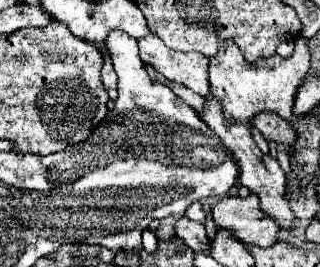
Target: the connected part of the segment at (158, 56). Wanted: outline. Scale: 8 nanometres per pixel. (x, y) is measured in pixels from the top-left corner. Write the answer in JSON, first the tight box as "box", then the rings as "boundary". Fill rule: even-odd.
{"box":[137,32,209,96],"boundary":[[[153,32],[139,38],[137,44],[139,44],[141,60],[145,64],[151,64],[165,78],[191,88],[199,96],[205,96],[209,92],[209,80],[207,80],[209,58],[207,56],[199,52],[171,50]]]}

